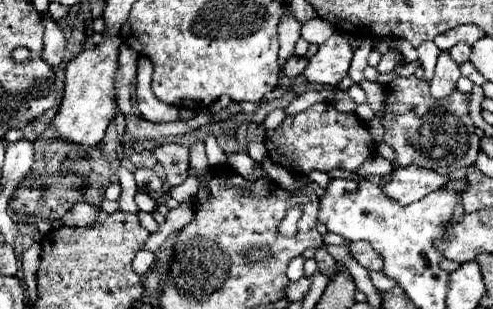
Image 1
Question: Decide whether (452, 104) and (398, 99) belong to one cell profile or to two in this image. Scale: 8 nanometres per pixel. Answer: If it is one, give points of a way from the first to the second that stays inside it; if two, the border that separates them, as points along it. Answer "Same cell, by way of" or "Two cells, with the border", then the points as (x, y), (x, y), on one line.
Same cell, by way of (425, 102)

